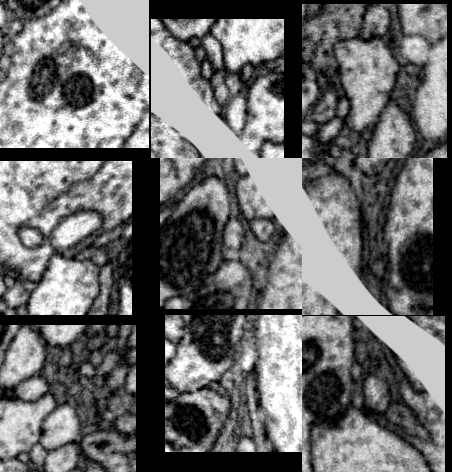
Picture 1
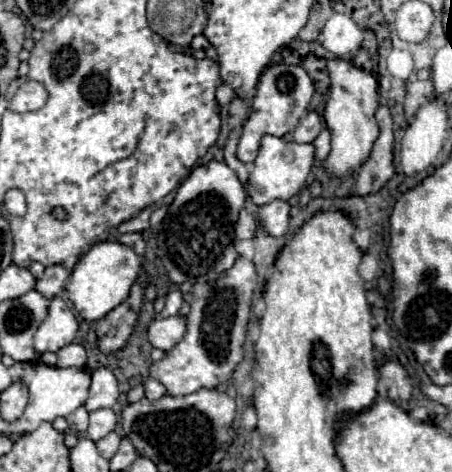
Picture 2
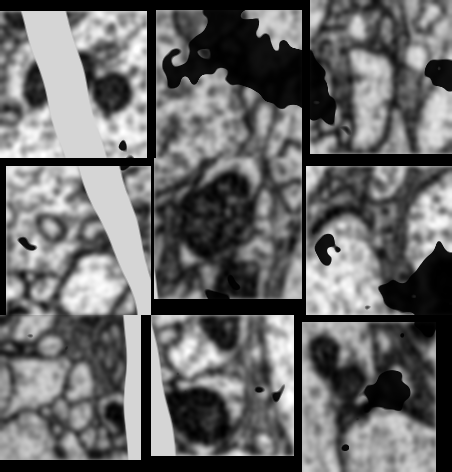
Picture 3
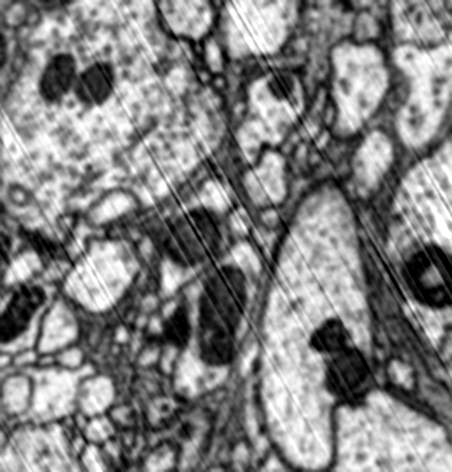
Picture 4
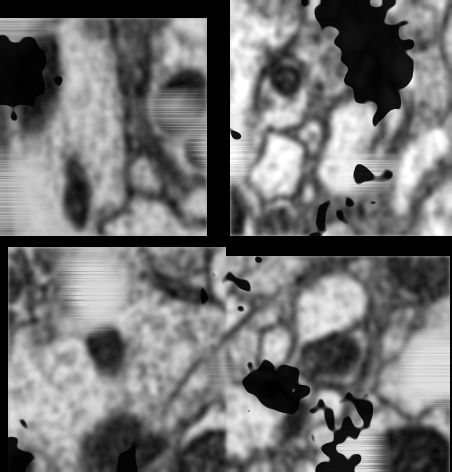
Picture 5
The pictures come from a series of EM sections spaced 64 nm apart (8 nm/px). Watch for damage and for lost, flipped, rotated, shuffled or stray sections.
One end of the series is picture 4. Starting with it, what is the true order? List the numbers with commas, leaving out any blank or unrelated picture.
4, 1, 3, 2, 5

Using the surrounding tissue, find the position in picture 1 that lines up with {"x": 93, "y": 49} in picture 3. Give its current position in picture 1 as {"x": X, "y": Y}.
{"x": 60, "y": 48}

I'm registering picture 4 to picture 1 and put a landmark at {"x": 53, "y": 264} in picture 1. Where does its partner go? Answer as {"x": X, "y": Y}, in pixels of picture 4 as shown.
{"x": 88, "y": 245}

